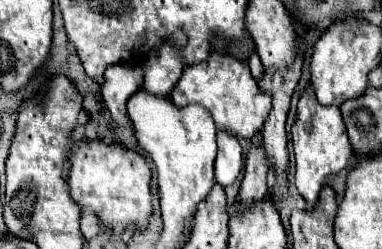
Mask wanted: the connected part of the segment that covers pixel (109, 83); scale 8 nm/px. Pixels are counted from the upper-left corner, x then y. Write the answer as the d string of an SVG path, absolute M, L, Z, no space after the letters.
M115 63L113 67L105 69L101 95L107 103L111 117L119 125L127 125L127 99L143 85L143 69L141 65L131 63Z

